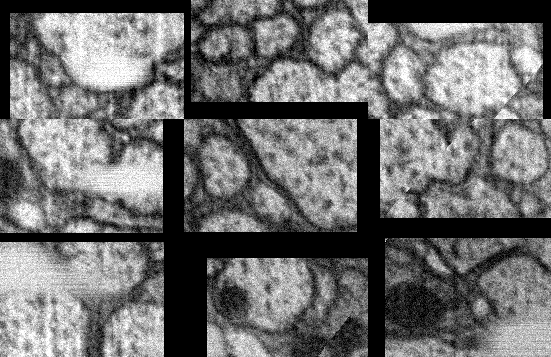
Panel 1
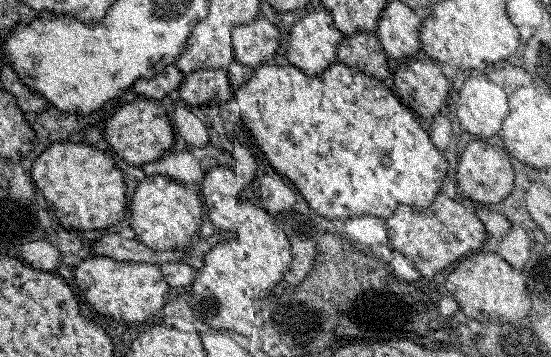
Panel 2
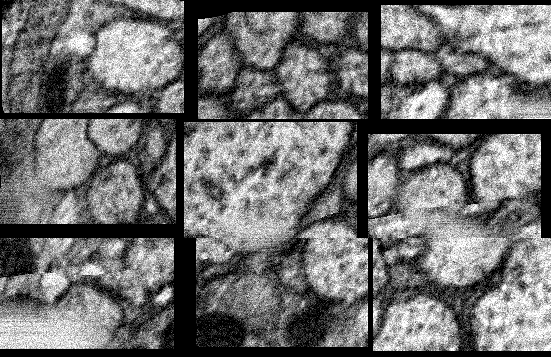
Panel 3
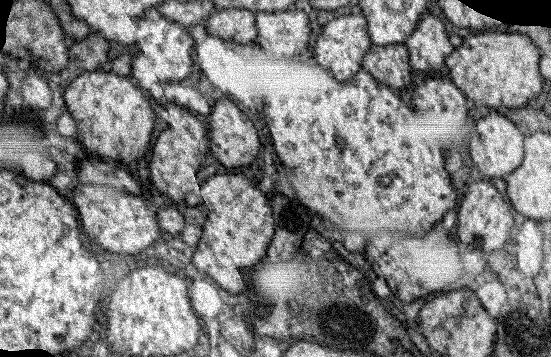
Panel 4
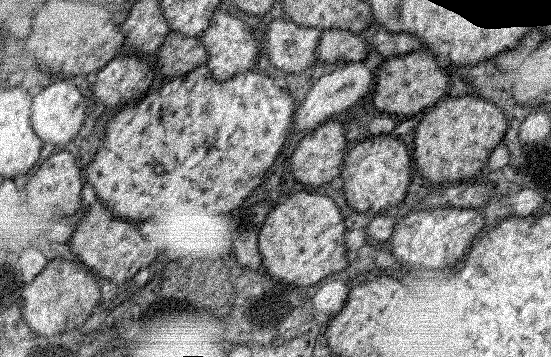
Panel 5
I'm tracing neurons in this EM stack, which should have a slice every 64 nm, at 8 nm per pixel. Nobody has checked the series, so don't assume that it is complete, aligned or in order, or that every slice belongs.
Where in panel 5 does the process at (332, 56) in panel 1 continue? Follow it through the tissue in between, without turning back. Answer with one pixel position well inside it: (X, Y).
(230, 46)

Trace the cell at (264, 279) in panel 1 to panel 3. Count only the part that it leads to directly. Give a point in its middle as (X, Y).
(347, 257)

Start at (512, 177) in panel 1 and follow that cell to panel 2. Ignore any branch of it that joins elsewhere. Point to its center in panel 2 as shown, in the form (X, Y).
(485, 174)

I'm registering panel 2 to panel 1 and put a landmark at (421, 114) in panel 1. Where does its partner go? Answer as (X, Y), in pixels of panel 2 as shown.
(421, 71)

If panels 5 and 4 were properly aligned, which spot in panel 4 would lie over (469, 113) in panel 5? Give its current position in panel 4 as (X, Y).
(103, 88)

